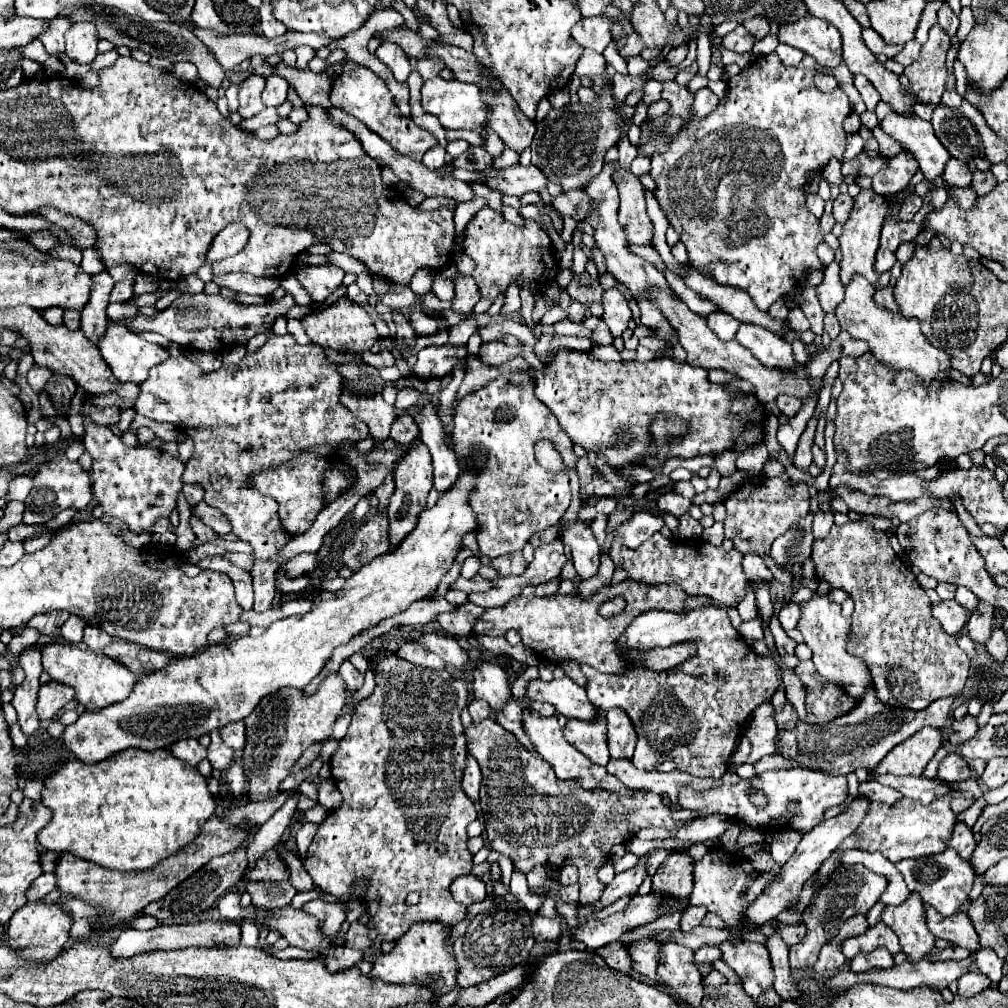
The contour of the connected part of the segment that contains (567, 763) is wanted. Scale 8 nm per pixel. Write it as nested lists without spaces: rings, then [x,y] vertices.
[[[524,709],[524,727],[528,731],[528,737],[532,739],[532,743],[536,743],[536,751],[542,755],[542,759],[546,763],[552,765],[554,773],[558,779],[568,781],[574,779],[582,785],[582,789],[586,791],[594,791],[594,789],[604,789],[608,793],[616,793],[620,791],[620,781],[616,777],[612,777],[606,767],[596,767],[590,759],[586,759],[584,753],[576,751],[576,747],[572,747],[566,739],[564,739],[564,729],[558,725],[558,719],[552,717],[542,717],[542,715],[528,715],[528,709]]]

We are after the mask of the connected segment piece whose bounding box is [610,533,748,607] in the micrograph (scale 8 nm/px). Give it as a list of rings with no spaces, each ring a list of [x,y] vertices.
[[[662,533],[652,535],[638,549],[620,547],[620,543],[612,543],[612,559],[616,569],[626,569],[630,579],[640,583],[676,583],[684,587],[688,595],[706,595],[714,601],[720,601],[726,607],[736,607],[738,601],[746,595],[746,575],[742,569],[744,555],[736,549],[724,551],[722,547],[712,547],[710,543],[698,541],[692,547],[674,539],[666,539]]]

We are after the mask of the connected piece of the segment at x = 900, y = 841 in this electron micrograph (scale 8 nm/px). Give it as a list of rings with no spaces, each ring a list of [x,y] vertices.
[[[944,797],[928,807],[920,803],[912,803],[912,799],[900,799],[896,805],[884,805],[878,801],[872,801],[872,807],[864,819],[864,823],[858,827],[858,845],[856,849],[874,853],[880,851],[890,863],[898,863],[902,859],[918,859],[926,855],[936,855],[944,851],[944,843],[948,835],[952,835],[956,815],[950,809],[950,797]]]

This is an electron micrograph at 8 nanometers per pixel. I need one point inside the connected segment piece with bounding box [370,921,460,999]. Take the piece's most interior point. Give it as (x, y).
(421, 956)

